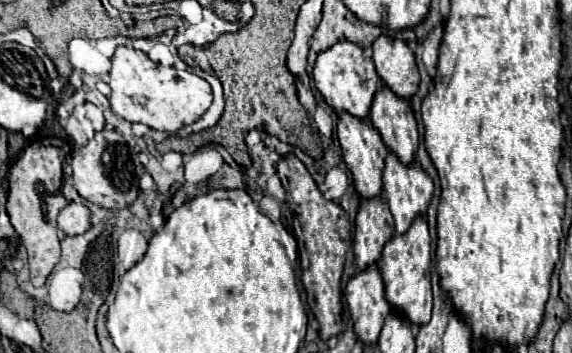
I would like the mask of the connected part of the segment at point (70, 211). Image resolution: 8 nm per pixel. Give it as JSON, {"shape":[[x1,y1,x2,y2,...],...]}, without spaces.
{"shape":[[67,204,61,212,59,212,59,228,67,234,67,236,77,236,89,230,91,226,91,212,87,206,83,204]]}

